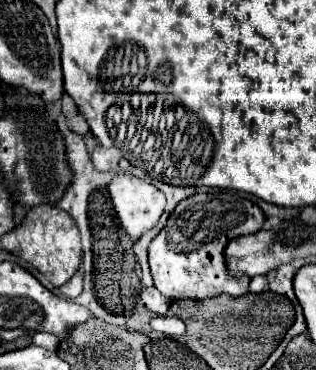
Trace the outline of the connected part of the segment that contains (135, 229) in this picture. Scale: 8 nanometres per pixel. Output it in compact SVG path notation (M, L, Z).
M119 172L107 188L117 216L133 240L137 240L145 230L155 226L159 216L163 214L163 192L153 184L139 180L137 176Z

